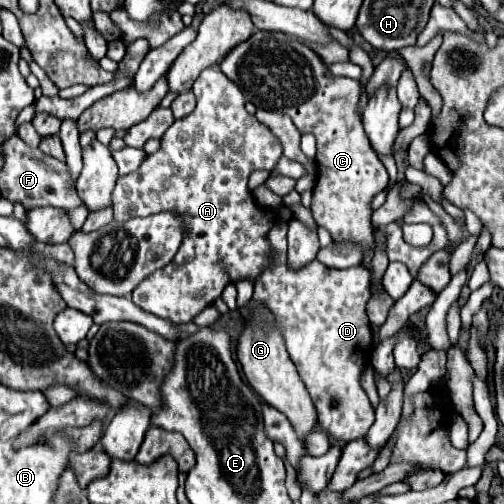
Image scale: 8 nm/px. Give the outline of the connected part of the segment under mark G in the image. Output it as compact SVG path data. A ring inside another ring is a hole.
M262 312L254 318L254 324L242 332L236 352L238 352L238 362L242 364L244 376L246 376L248 384L254 388L254 392L264 402L268 402L270 406L280 410L294 426L294 432L298 434L298 438L304 442L304 438L308 438L308 434L318 424L318 416L316 416L314 404L310 402L310 396L306 394L306 388L302 386L302 380L298 378L294 362L290 362L282 336L272 326L270 314Z

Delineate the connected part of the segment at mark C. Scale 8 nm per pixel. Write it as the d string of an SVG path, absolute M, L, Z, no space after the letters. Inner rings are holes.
M256 32L248 42L238 44L232 52L226 54L226 58L220 62L220 70L242 90L244 98L252 102L256 108L266 108L274 112L288 114L294 122L294 126L300 132L310 132L316 136L316 186L314 186L314 202L312 202L312 216L318 226L326 228L336 242L352 242L358 244L364 250L362 266L372 272L372 256L374 256L374 230L372 230L372 198L382 192L388 184L388 172L384 164L374 154L364 128L362 128L362 116L358 112L358 102L362 96L364 86L358 80L332 76L320 56L312 52L308 46L298 42L294 36L282 32Z

